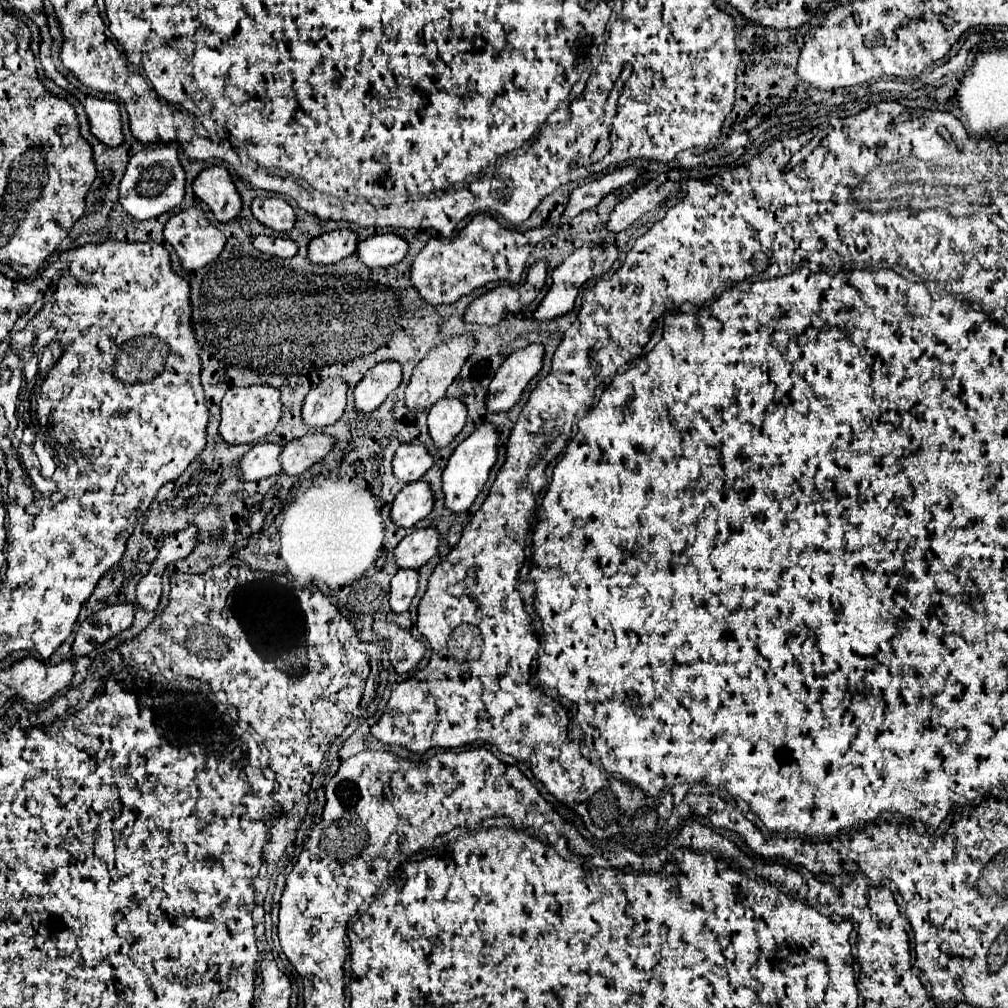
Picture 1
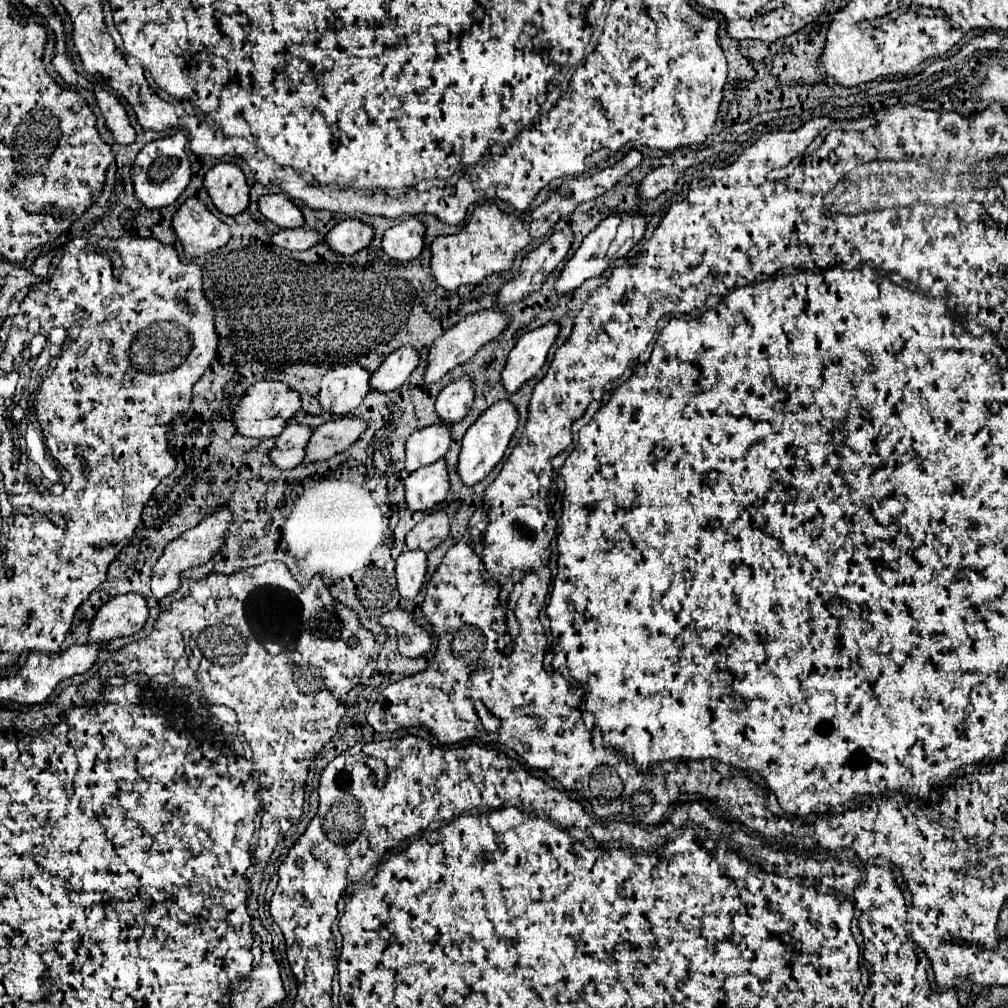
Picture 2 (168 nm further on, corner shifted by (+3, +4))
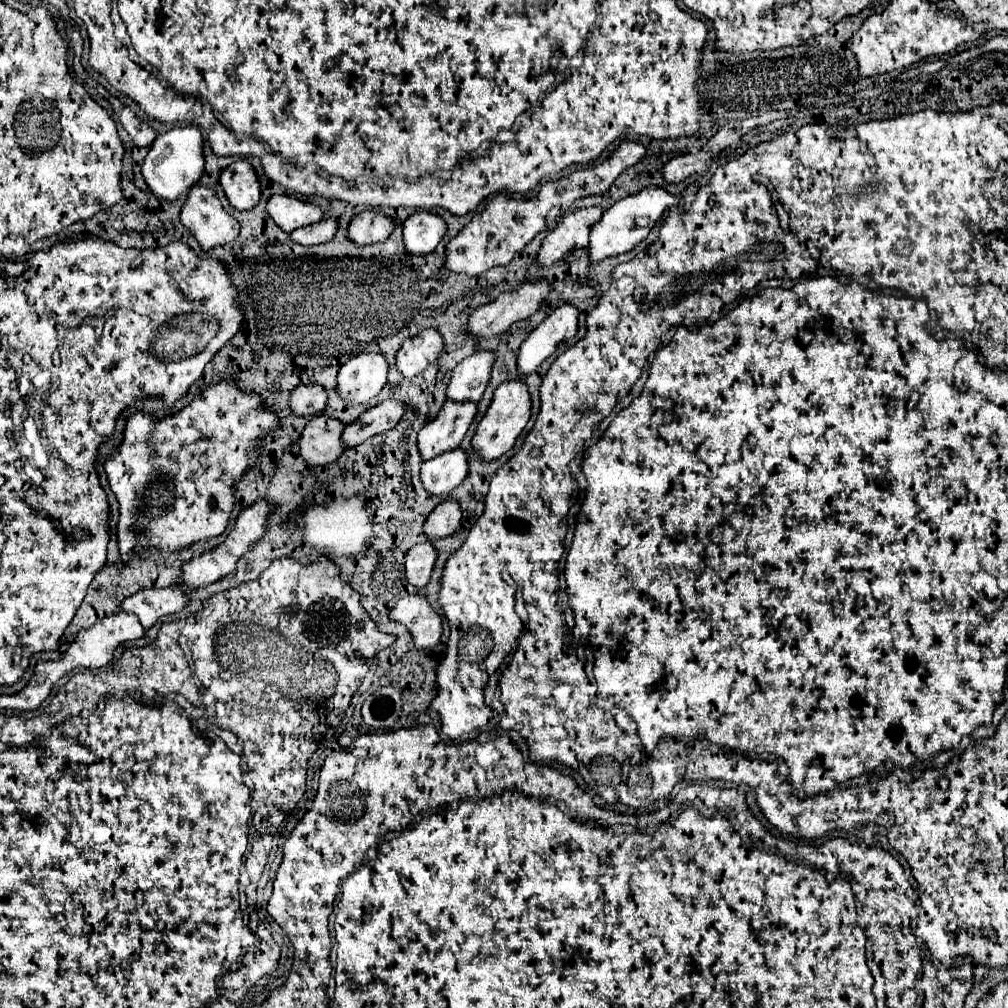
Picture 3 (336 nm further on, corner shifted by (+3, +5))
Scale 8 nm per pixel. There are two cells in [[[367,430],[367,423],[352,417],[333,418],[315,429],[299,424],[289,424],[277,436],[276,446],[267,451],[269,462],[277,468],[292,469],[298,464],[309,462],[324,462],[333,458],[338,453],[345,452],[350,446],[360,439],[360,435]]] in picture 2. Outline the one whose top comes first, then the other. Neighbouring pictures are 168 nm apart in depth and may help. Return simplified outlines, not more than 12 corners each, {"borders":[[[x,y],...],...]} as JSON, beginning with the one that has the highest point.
{"borders":[[[352,417],[316,427],[305,447],[305,463],[345,452],[367,430]],[[287,425],[267,451],[282,470],[305,463],[313,429]]]}

